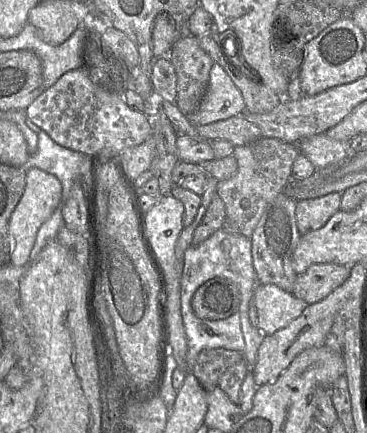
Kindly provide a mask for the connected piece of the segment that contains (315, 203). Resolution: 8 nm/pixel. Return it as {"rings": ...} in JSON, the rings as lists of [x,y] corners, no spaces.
{"rings":[[[332,192],[327,195],[298,200],[295,218],[300,235],[307,234],[323,227],[339,210],[341,193]]]}

